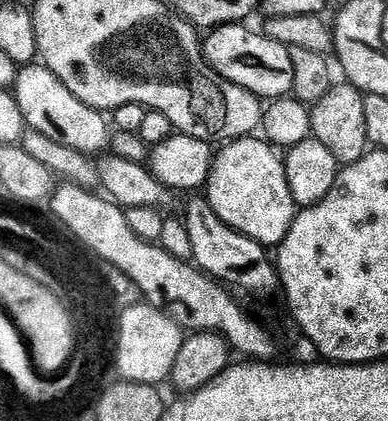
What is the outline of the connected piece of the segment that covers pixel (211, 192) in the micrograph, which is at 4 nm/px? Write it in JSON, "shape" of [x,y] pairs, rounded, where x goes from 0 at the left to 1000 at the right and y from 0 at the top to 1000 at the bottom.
{"shape":[[[657,321],[634,323],[624,333],[593,333],[575,344],[577,352],[554,363],[546,375],[546,401],[536,416],[536,435],[531,439],[531,463],[541,489],[552,499],[552,508],[562,508],[562,518],[572,518],[572,527],[582,527],[582,537],[593,537],[603,546],[613,546],[624,556],[634,556],[647,570],[662,570],[665,577],[678,582],[691,580],[724,580],[737,565],[737,556],[747,546],[747,537],[758,527],[763,506],[768,501],[768,489],[758,480],[758,470],[747,461],[747,442],[737,432],[737,404],[732,401],[732,382],[727,378],[724,363],[714,359],[709,349],[688,330],[668,328],[660,333]]]}

